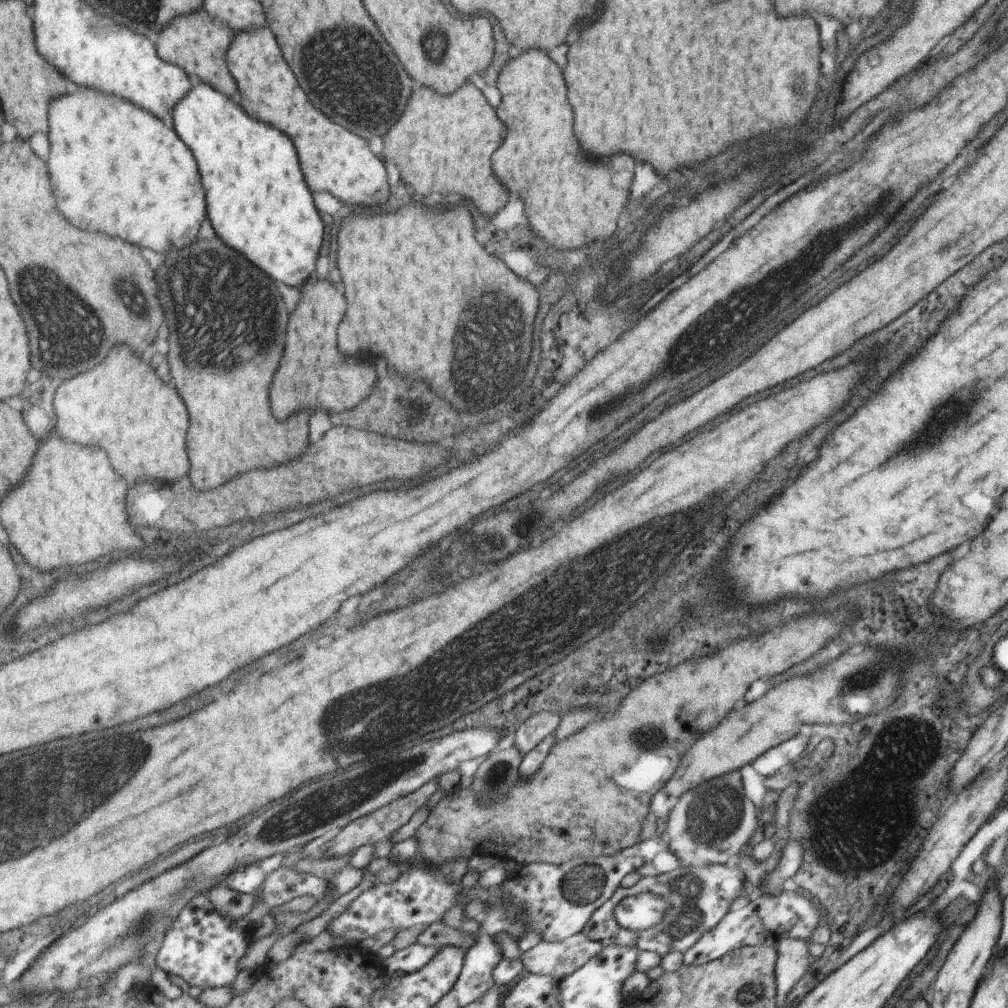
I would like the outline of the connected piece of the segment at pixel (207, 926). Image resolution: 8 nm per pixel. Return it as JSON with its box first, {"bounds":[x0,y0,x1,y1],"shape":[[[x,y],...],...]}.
{"bounds":[158,894,250,988],"shape":[[[204,894],[198,895],[183,911],[169,930],[167,939],[158,950],[159,966],[166,972],[181,976],[190,986],[202,986],[206,988],[225,987],[238,978],[238,960],[246,956],[250,943],[246,940],[246,929],[230,928],[230,923],[216,912],[216,906],[212,900]]]}

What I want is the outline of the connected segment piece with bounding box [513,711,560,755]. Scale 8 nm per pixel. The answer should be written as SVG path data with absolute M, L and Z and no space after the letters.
M540 711L527 718L515 731L513 743L521 755L534 750L546 736L553 734L560 722L560 714L557 711Z

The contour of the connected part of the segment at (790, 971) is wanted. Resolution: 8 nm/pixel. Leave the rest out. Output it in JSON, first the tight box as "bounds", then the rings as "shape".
{"bounds":[776,937,813,1004],"shape":[[[782,937],[777,940],[779,962],[776,965],[776,982],[780,982],[780,1004],[809,969],[813,959],[808,954],[808,945],[805,940],[797,938]]]}

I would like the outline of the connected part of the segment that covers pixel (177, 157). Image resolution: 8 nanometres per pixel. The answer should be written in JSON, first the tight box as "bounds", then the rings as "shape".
{"bounds":[48,87,208,252],"shape":[[[79,87],[79,90],[75,93],[56,99],[52,103],[50,137],[53,147],[48,163],[52,180],[56,184],[56,194],[60,198],[60,208],[64,210],[64,214],[68,214],[68,218],[72,218],[72,222],[76,222],[76,226],[80,226],[84,230],[90,230],[90,232],[104,232],[110,237],[122,238],[122,240],[128,240],[132,244],[138,244],[138,246],[144,246],[144,248],[152,248],[156,252],[182,250],[182,248],[192,246],[198,240],[200,230],[202,230],[202,226],[204,226],[204,222],[208,218],[208,204],[206,204],[203,176],[200,168],[198,168],[196,156],[194,156],[194,152],[192,152],[188,143],[183,138],[180,138],[176,129],[172,130],[170,126],[166,126],[166,122],[160,116],[130,102],[128,99],[115,97],[114,95],[86,87]]]}

